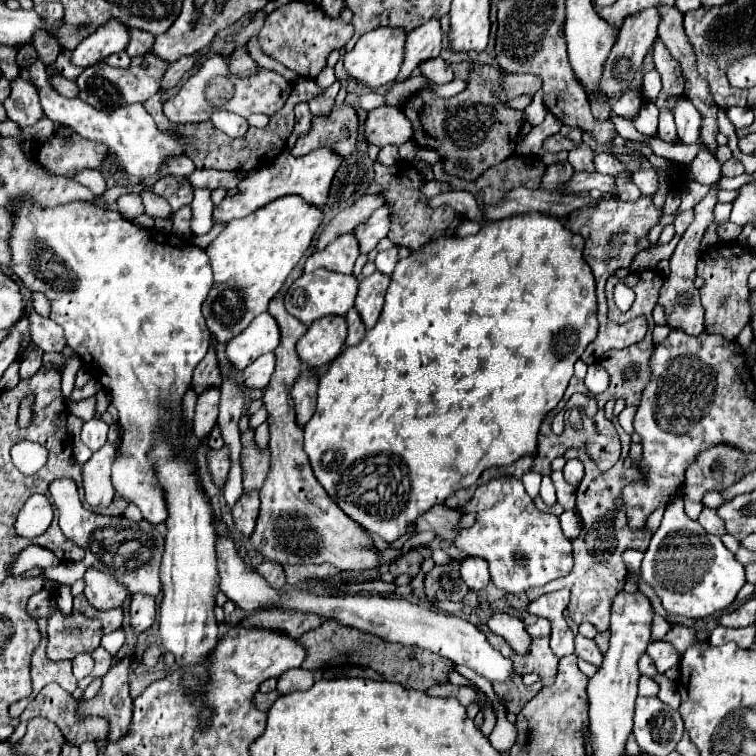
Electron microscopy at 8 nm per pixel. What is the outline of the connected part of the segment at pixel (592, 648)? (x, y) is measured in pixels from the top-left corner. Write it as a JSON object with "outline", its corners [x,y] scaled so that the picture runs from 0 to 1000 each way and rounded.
{"outline":[[[763,840],[763,843],[761,843],[761,866],[763,866],[766,872],[776,874],[776,877],[790,880],[790,882],[792,882],[795,874],[798,874],[798,866],[795,866],[795,861],[790,858],[787,848],[784,848],[784,845],[776,845],[776,843],[771,843],[771,840]]]}

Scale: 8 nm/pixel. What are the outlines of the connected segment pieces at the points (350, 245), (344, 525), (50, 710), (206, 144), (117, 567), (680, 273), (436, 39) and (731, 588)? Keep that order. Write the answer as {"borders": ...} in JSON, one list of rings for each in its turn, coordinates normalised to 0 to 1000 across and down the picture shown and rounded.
{"borders":[[[[464,306],[464,308],[446,313],[427,332],[411,335],[403,345],[403,358],[417,358],[422,353],[430,353],[435,358],[448,358],[448,361],[464,364],[472,340],[475,340],[475,321],[472,321],[470,308]]],[[[372,393],[356,401],[356,414],[366,422],[372,435],[372,454],[364,462],[366,485],[348,522],[356,546],[356,570],[358,570],[356,591],[361,599],[361,615],[343,652],[345,673],[337,702],[329,710],[329,718],[351,739],[369,747],[438,745],[454,758],[478,761],[493,755],[501,745],[504,729],[496,724],[488,705],[435,660],[430,647],[414,631],[406,599],[398,594],[401,567],[390,554],[390,533],[385,525],[385,515],[398,493],[398,475],[390,464],[390,456],[403,443],[406,433],[377,411]]],[[[65,903],[36,933],[36,938],[28,943],[25,954],[28,956],[36,956],[44,948],[60,948],[60,951],[70,954],[81,964],[81,970],[86,972],[86,978],[91,983],[99,983],[99,985],[107,985],[112,980],[139,980],[144,975],[144,954],[139,954],[139,948],[120,948],[120,946],[118,948],[104,948],[102,946],[102,938],[104,938],[107,930],[110,927],[99,925],[94,917],[89,917],[86,911],[81,911],[75,903]]],[[[393,104],[390,115],[388,115],[388,123],[382,126],[380,136],[358,155],[356,165],[343,171],[343,168],[332,168],[324,181],[316,181],[316,184],[306,184],[300,181],[298,176],[287,176],[279,165],[274,163],[247,163],[247,165],[229,165],[224,160],[218,160],[218,152],[213,147],[213,128],[216,123],[205,123],[202,128],[197,128],[194,134],[189,134],[189,142],[205,155],[208,165],[213,165],[213,171],[239,171],[239,176],[245,176],[247,181],[255,181],[255,192],[250,192],[250,202],[247,208],[255,210],[258,221],[279,221],[279,224],[290,224],[290,226],[316,226],[316,229],[329,229],[329,226],[337,226],[337,224],[345,224],[356,216],[364,213],[364,208],[369,205],[372,197],[377,197],[377,189],[380,189],[380,171],[382,176],[388,173],[388,142],[396,136],[396,134],[409,134],[414,126],[425,123],[427,118],[422,118],[417,112],[414,104]]],[[[94,634],[70,636],[65,649],[67,649],[70,665],[78,673],[81,702],[94,716],[99,716],[112,726],[112,737],[104,745],[81,745],[78,750],[56,753],[56,761],[83,774],[97,774],[102,766],[112,761],[115,750],[126,750],[149,761],[160,774],[168,776],[171,787],[189,784],[189,787],[208,790],[213,784],[210,745],[216,731],[216,708],[205,700],[205,694],[197,694],[197,689],[179,692],[163,681],[142,684],[142,681],[128,681],[123,676],[115,676],[104,660],[102,642]]],[[[943,245],[943,250],[922,269],[919,274],[919,292],[911,298],[911,303],[903,308],[898,324],[893,327],[888,343],[885,343],[885,366],[880,369],[880,377],[874,380],[874,393],[872,401],[880,406],[882,411],[882,430],[890,435],[903,435],[911,443],[925,443],[933,438],[933,409],[925,398],[925,385],[917,380],[917,369],[919,369],[919,351],[927,340],[925,332],[925,319],[927,319],[927,308],[933,306],[933,298],[943,295],[943,271],[948,269],[948,247]]],[[[578,22],[567,25],[562,33],[549,36],[538,46],[538,60],[536,60],[536,83],[530,89],[530,99],[525,99],[525,107],[533,107],[544,99],[546,91],[552,91],[554,83],[562,78],[578,75],[583,67],[583,30]]],[[[903,660],[882,668],[874,697],[864,705],[853,739],[848,745],[848,763],[864,776],[885,813],[930,819],[964,803],[975,782],[985,774],[985,755],[970,731],[951,710],[933,705],[933,700],[903,679]]]]}

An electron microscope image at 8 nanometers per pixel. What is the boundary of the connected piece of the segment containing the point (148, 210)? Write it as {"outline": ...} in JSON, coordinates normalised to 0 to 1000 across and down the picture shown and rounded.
{"outline":[[[197,247],[194,250],[189,250],[187,255],[184,255],[184,261],[187,261],[187,266],[189,266],[189,274],[192,274],[192,284],[197,284],[197,287],[224,287],[226,282],[229,282],[229,276],[221,271],[221,266],[216,263],[216,261],[210,261],[210,258],[205,258]]]}

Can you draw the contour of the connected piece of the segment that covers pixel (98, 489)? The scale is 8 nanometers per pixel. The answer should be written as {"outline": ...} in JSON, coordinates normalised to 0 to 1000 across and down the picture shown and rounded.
{"outline":[[[142,586],[131,597],[123,599],[123,604],[110,615],[110,647],[112,647],[112,663],[120,671],[136,673],[144,668],[152,657],[149,642],[147,642],[147,612],[155,594]]]}

